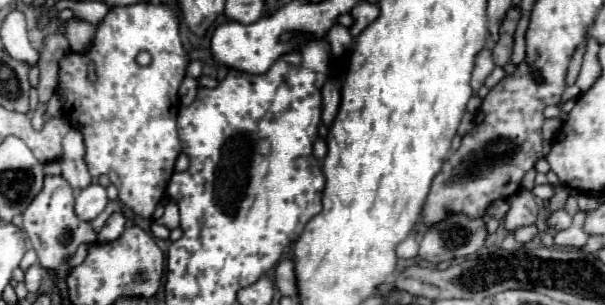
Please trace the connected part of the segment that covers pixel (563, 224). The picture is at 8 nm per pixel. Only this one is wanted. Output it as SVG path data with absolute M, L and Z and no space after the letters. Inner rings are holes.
M560 209L560 211L554 211L554 213L548 217L546 223L548 223L550 227L554 227L556 231L562 231L562 229L568 229L568 227L570 227L572 217L570 217L564 209Z

